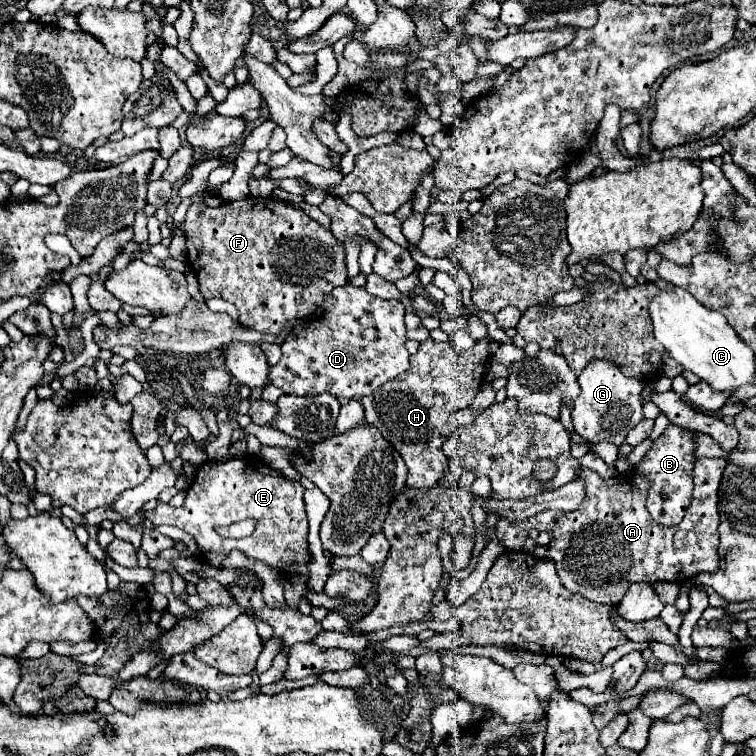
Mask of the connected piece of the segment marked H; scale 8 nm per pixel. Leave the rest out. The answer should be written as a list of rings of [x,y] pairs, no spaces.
[[[487,336],[475,342],[473,348],[457,352],[449,344],[439,344],[429,338],[419,346],[419,352],[411,356],[411,368],[405,374],[387,382],[383,390],[367,398],[357,398],[365,408],[365,420],[377,426],[383,438],[387,438],[403,456],[409,470],[409,488],[435,488],[437,480],[445,474],[447,458],[441,446],[453,432],[453,426],[447,420],[455,410],[467,408],[477,396],[489,364],[491,342],[493,340]]]

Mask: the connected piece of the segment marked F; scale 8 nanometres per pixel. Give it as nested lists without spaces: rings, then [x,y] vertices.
[[[247,198],[227,202],[219,208],[207,204],[191,204],[185,216],[187,238],[187,262],[195,270],[201,294],[209,298],[223,298],[237,306],[239,324],[253,328],[261,334],[279,336],[285,322],[293,318],[305,318],[323,302],[325,294],[333,288],[347,284],[345,252],[341,242],[327,232],[319,222],[309,218],[303,210],[271,198]]]

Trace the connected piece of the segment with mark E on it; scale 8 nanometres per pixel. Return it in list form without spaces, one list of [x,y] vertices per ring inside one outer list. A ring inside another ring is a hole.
[[[233,458],[225,462],[207,460],[199,466],[189,490],[185,504],[173,508],[169,504],[157,504],[155,510],[147,512],[147,520],[153,524],[171,524],[191,534],[211,566],[219,566],[231,550],[241,550],[249,558],[263,560],[265,564],[283,570],[289,562],[307,564],[311,554],[307,550],[307,514],[303,504],[305,488],[289,482],[283,474],[275,472],[259,458]],[[245,518],[255,518],[257,526],[251,536],[245,538],[223,538],[217,528],[231,526]]]

